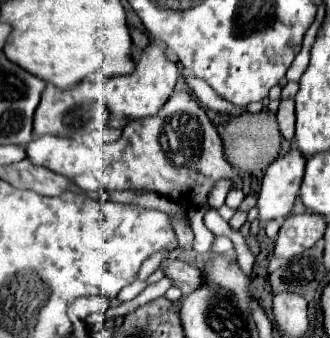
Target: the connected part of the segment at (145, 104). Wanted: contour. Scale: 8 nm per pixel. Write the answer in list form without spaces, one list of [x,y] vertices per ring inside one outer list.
[[[164,56],[140,58],[134,74],[116,76],[116,78],[106,80],[106,84],[104,84],[104,90],[106,90],[104,104],[110,110],[110,114],[120,114],[128,120],[156,116],[156,112],[160,112],[160,108],[168,102],[176,80],[178,80],[178,66],[174,62],[170,62],[168,58],[164,58]]]

